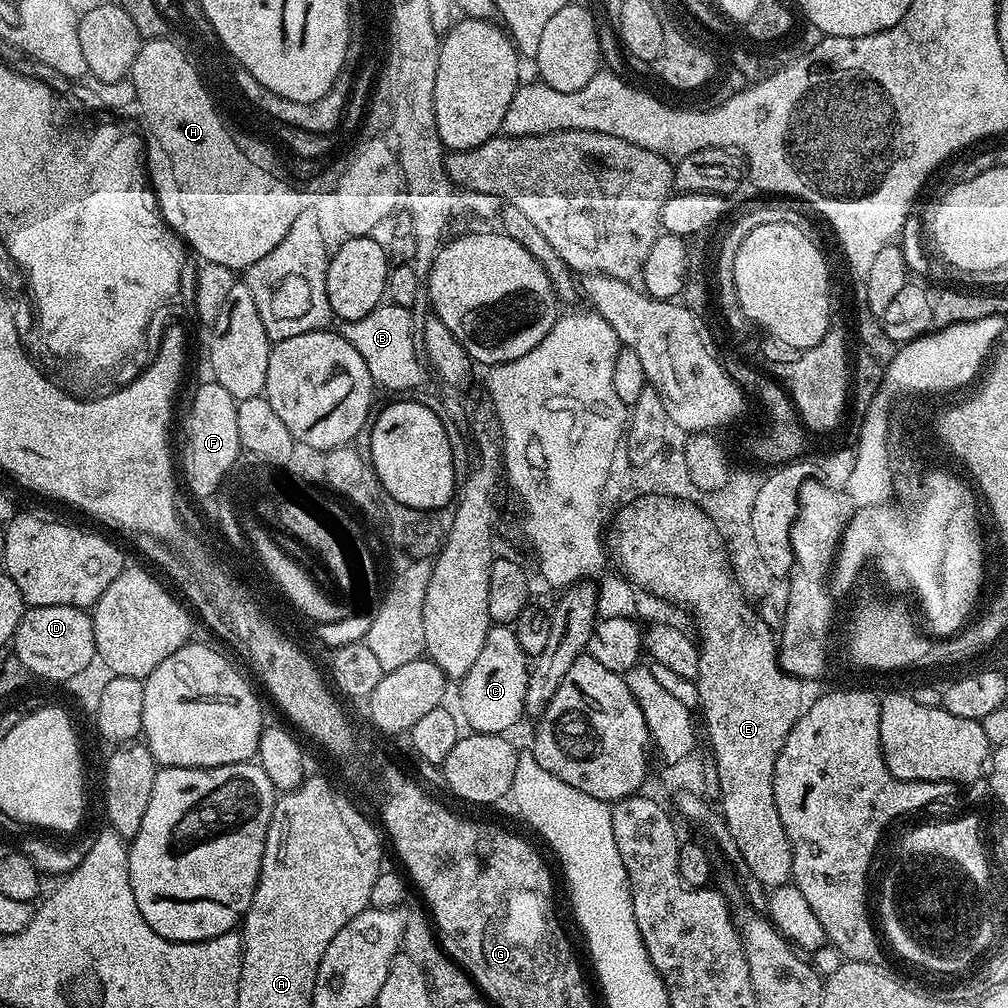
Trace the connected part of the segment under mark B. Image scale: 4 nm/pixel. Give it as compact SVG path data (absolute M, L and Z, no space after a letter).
M382 302L374 310L370 310L366 318L347 321L343 325L342 335L350 342L350 346L354 346L354 350L358 350L358 354L362 354L362 362L366 362L366 370L370 370L370 378L377 389L385 388L388 392L396 392L392 394L412 394L423 382L425 368L421 356L414 352L413 331L414 322L409 309L391 302Z

